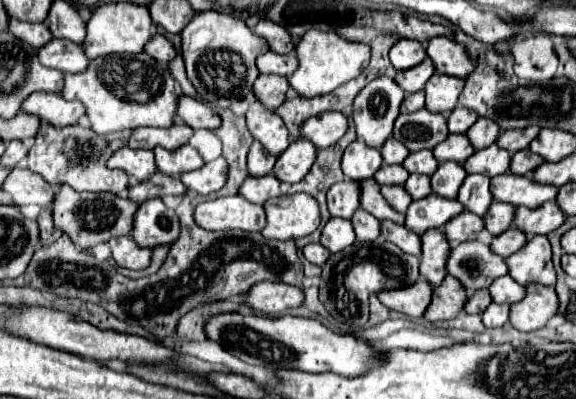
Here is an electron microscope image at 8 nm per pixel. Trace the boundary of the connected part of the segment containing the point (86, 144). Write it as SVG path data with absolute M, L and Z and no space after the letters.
M46 121L40 123L40 131L34 137L34 145L28 151L28 169L42 175L48 183L58 185L58 183L68 183L70 187L74 187L76 191L110 191L110 193L120 193L128 187L128 175L120 169L108 169L106 167L106 159L112 155L112 149L108 147L108 143L96 135L92 129L84 129L80 125L70 125L70 127L54 127Z

